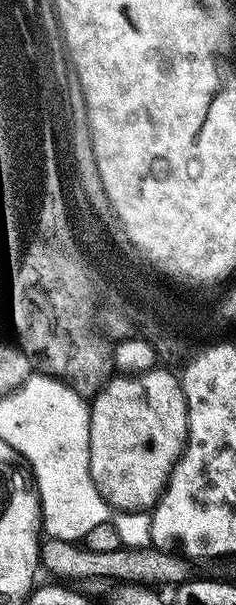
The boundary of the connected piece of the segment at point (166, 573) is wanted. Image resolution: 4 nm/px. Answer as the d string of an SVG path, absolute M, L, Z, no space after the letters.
M46 539L40 545L40 565L43 570L51 573L51 578L57 579L62 583L74 583L70 581L86 581L89 577L111 577L114 583L125 583L128 585L145 585L147 587L162 587L158 585L170 585L177 587L183 585L185 581L191 580L191 562L185 556L179 555L174 551L145 547L146 549L129 549L123 547L116 551L92 551L83 547L81 544L72 541L55 541Z

